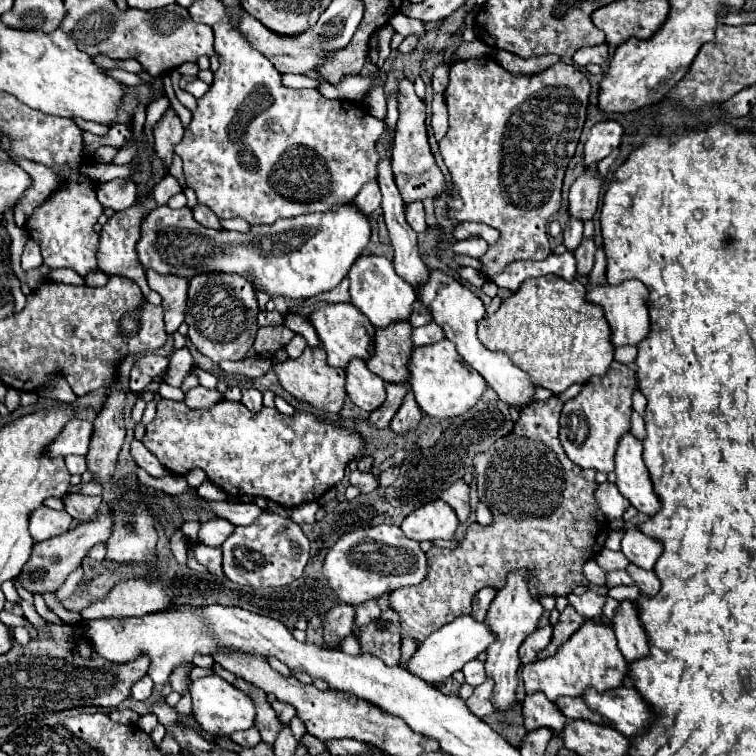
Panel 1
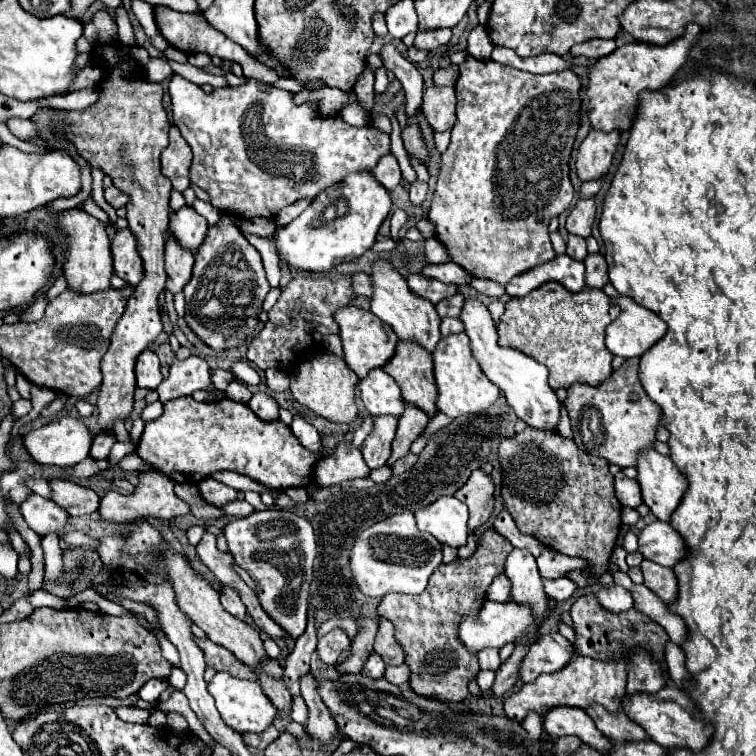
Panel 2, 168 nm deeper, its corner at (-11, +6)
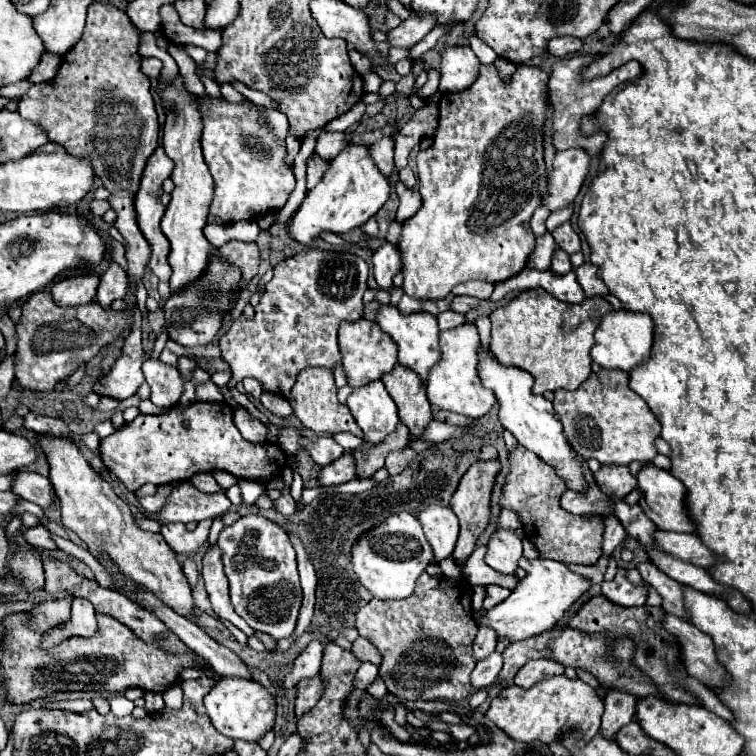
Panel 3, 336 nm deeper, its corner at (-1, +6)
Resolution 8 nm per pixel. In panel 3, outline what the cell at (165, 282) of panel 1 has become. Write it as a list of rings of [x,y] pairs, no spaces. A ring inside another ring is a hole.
[[[158,146],[156,152],[150,156],[146,168],[144,168],[144,174],[142,174],[142,182],[140,182],[140,190],[138,190],[138,196],[134,200],[134,206],[136,206],[136,212],[138,212],[138,220],[140,220],[140,228],[142,228],[142,234],[146,236],[146,240],[150,242],[152,246],[152,258],[150,258],[150,272],[158,276],[160,282],[170,282],[170,276],[172,276],[172,268],[168,264],[168,256],[170,256],[170,240],[164,236],[162,228],[160,228],[160,220],[164,216],[164,206],[160,202],[160,194],[162,194],[162,182],[166,178],[170,178],[172,170],[174,170],[174,160],[170,160],[164,152],[164,146]]]

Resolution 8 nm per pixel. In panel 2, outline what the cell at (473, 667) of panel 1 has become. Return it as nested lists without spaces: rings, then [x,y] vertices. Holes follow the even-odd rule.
[[[494,648],[480,650],[478,660],[480,660],[482,670],[498,670],[498,666],[500,666],[500,656],[498,656],[498,650],[494,650]]]

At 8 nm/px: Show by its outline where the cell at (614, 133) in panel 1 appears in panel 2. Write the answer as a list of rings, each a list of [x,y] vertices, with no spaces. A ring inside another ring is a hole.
[[[590,132],[576,154],[576,174],[582,182],[602,178],[620,142],[620,132]]]

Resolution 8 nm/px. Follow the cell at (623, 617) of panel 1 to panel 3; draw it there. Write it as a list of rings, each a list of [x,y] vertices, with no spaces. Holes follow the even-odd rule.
[[[608,690],[604,702],[606,712],[602,716],[600,734],[606,738],[614,738],[614,732],[618,732],[618,728],[626,726],[634,718],[634,706],[638,698],[624,690]]]

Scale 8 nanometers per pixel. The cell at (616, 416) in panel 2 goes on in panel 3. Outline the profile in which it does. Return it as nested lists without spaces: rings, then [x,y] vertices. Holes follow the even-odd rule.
[[[600,370],[598,374],[590,374],[586,384],[582,384],[582,388],[578,390],[554,392],[554,408],[558,420],[564,426],[564,436],[568,438],[570,446],[586,460],[596,458],[600,464],[628,466],[630,462],[650,462],[658,454],[654,448],[654,440],[660,434],[660,424],[642,396],[634,394],[628,388],[628,374],[624,370]]]

